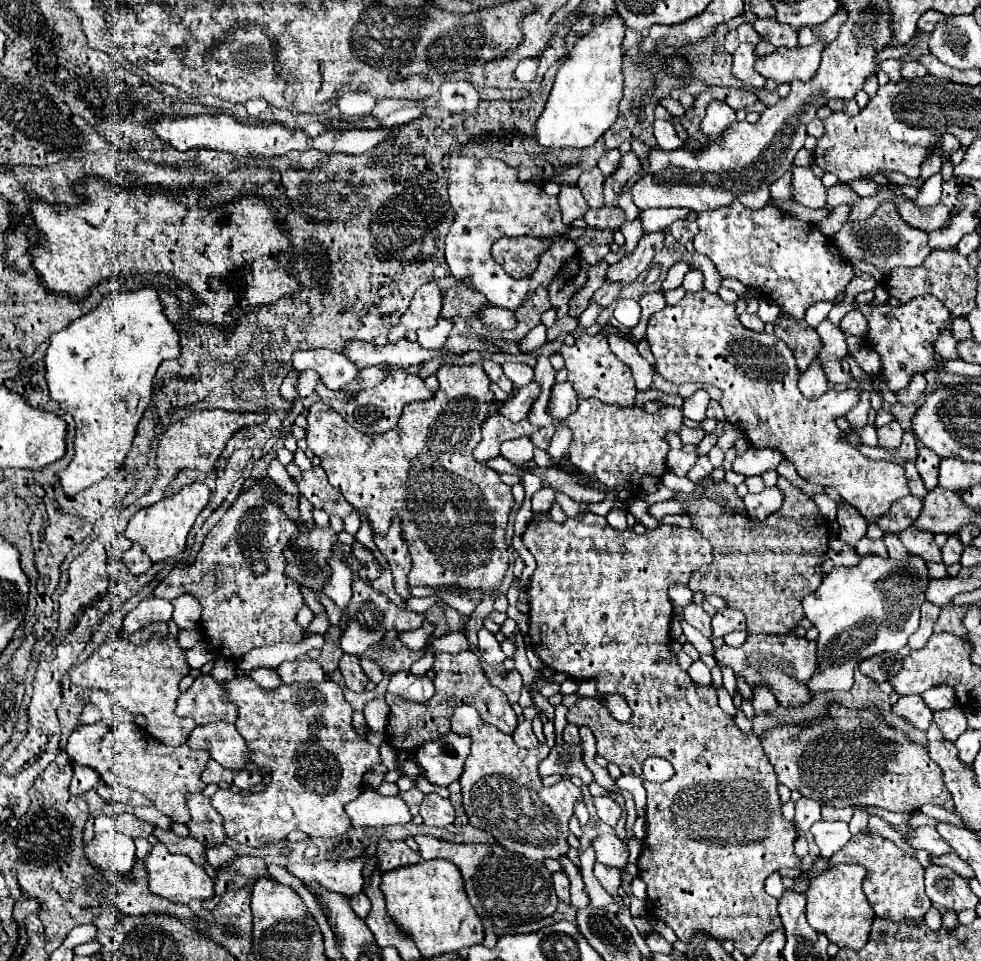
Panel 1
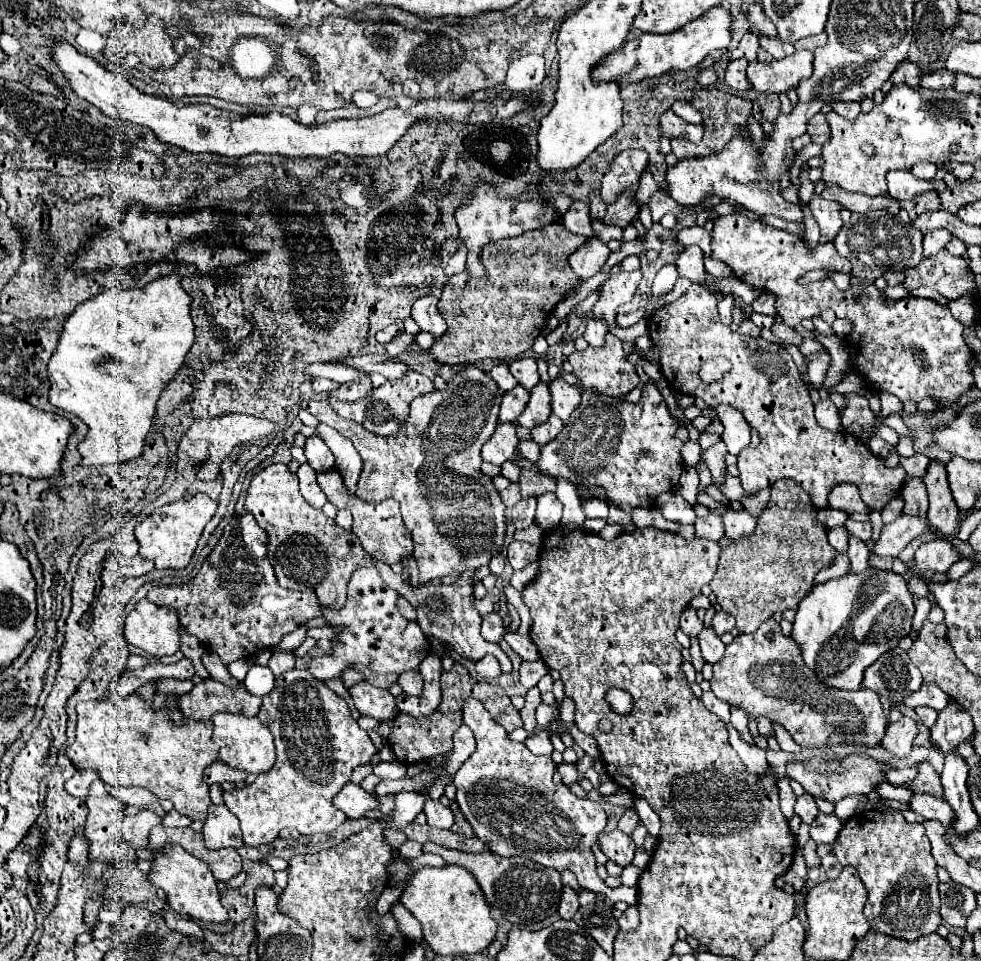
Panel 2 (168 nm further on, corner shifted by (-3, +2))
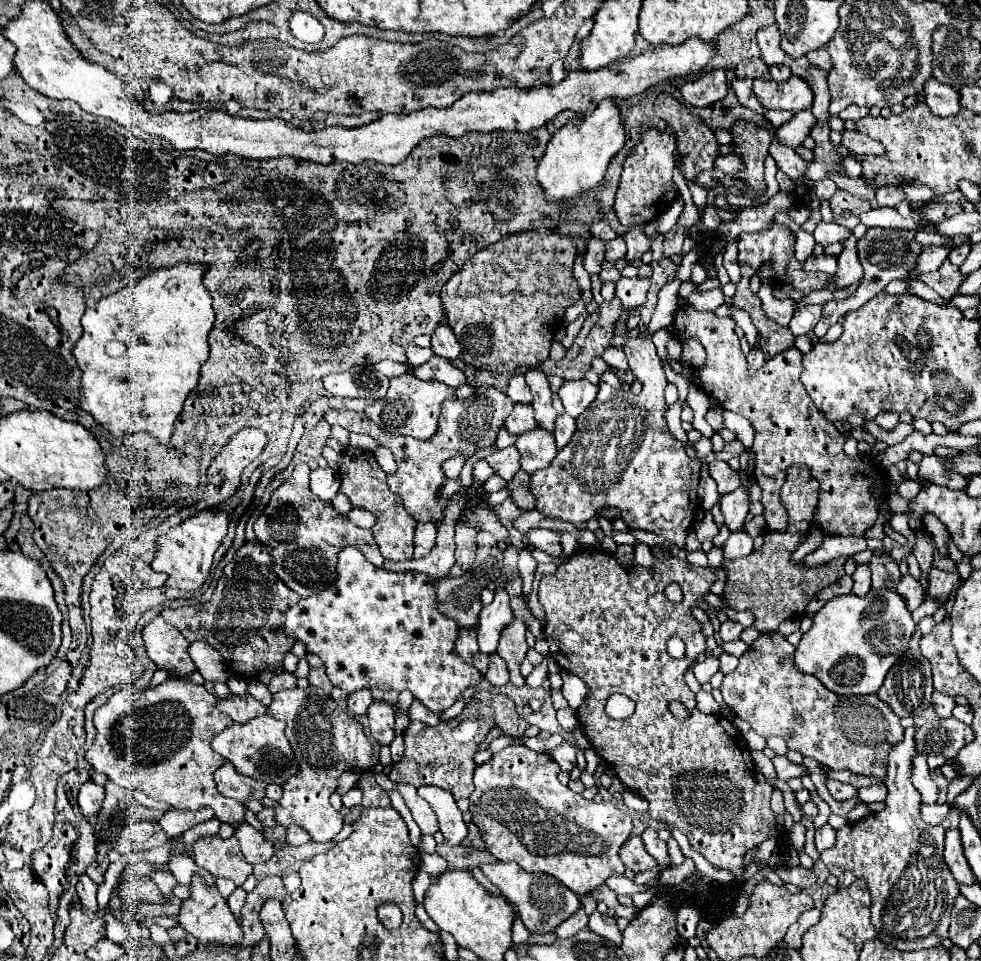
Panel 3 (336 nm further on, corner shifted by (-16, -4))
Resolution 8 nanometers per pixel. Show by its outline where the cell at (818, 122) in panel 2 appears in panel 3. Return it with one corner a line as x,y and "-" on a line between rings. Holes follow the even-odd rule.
844,131
842,133
842,145
848,147
856,155
880,155
884,153
884,147
876,139
864,137
858,131

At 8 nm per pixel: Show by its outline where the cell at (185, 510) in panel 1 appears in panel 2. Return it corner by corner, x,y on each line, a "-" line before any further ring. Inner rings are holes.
197,493
191,499
181,499
155,509
145,521
141,521
135,527
135,537
141,547
139,549
141,557
153,561
157,569
185,569
197,547
203,527
209,523
215,511
217,511
217,501
213,501
205,493

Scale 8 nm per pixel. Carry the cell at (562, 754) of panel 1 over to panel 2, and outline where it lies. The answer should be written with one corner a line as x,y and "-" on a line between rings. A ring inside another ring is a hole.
561,763
557,767
557,771
559,771
565,785
571,785
571,783
577,781
577,765
575,763

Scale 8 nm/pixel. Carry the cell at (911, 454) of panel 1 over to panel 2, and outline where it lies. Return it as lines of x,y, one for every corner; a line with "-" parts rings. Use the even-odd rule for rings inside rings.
915,453
911,457
901,457
901,465
907,469
907,477
923,477
929,465
929,457

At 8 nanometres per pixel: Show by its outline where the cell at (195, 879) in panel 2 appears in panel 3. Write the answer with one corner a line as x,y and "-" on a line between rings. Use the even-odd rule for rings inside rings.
196,873
192,877
192,885
190,885
192,895
182,903
180,907
180,927
186,929
186,933
194,935
200,943
208,945
208,943
220,943
220,945
240,945
242,943
242,929
238,919
232,915
232,911
226,905
226,899
218,893
216,885
214,887
206,887
204,881
200,879
200,875

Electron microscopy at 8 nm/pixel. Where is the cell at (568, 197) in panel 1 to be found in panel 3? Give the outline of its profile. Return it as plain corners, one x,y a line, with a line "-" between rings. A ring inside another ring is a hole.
590,237
590,241
588,241
588,251
586,251
586,255
584,255
584,269
590,273
590,275
598,275
600,273
600,265
602,265
602,261
604,261
604,243
602,241
598,241
598,239
594,239
594,237

